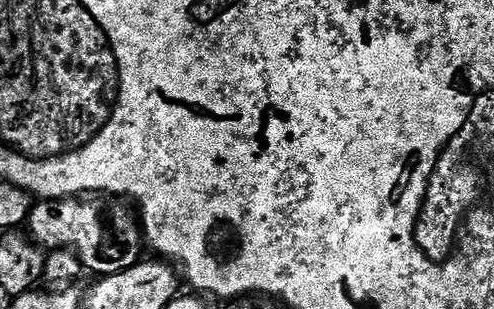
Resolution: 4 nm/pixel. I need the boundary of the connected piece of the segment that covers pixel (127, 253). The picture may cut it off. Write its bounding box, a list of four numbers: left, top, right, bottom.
[26,198,145,278]

